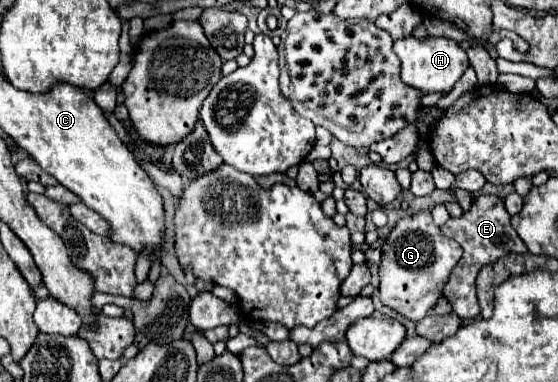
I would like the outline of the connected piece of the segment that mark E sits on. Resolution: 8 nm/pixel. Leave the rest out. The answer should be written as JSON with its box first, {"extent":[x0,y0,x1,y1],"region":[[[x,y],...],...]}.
{"extent":[440,195,528,319],"region":[[[496,195],[476,197],[476,201],[472,203],[472,207],[468,211],[464,211],[460,217],[450,217],[440,229],[446,237],[456,239],[460,243],[460,247],[464,249],[462,259],[452,269],[452,275],[444,287],[444,297],[452,303],[454,313],[458,317],[474,319],[480,315],[480,305],[478,305],[476,287],[474,287],[480,267],[494,263],[496,259],[508,255],[508,253],[526,253],[528,249],[526,249],[524,241],[518,237],[518,233],[514,231],[514,227],[510,225],[510,215],[504,209],[504,201]]]}

